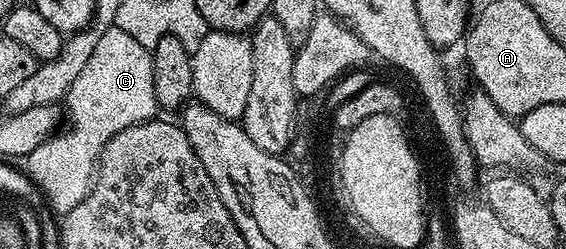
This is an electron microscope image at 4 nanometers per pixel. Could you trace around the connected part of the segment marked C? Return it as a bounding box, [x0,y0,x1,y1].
[25,27,156,217]

